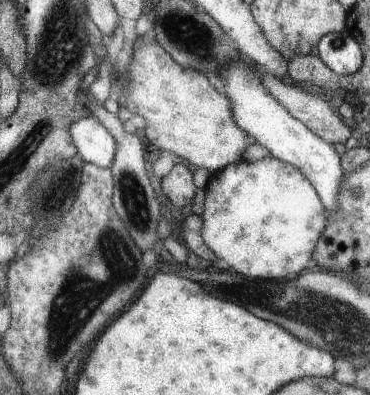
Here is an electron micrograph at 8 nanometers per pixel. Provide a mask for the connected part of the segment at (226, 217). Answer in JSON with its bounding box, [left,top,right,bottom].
[202,155,329,280]

